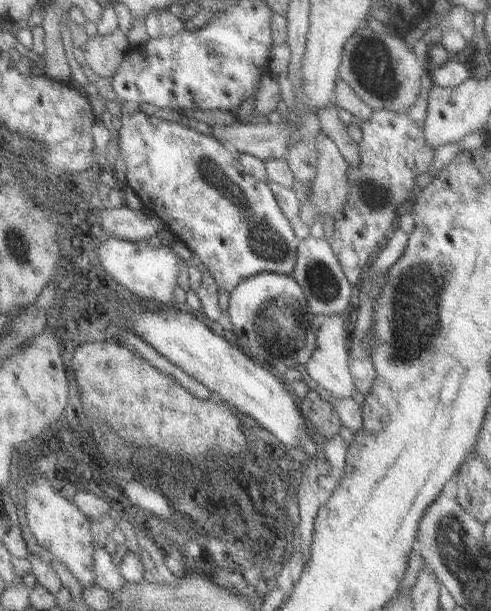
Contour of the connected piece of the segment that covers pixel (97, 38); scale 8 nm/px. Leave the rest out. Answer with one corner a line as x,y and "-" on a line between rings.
115,28
106,34
89,36
80,49
87,68
90,68
96,76
110,78
129,47
125,35

